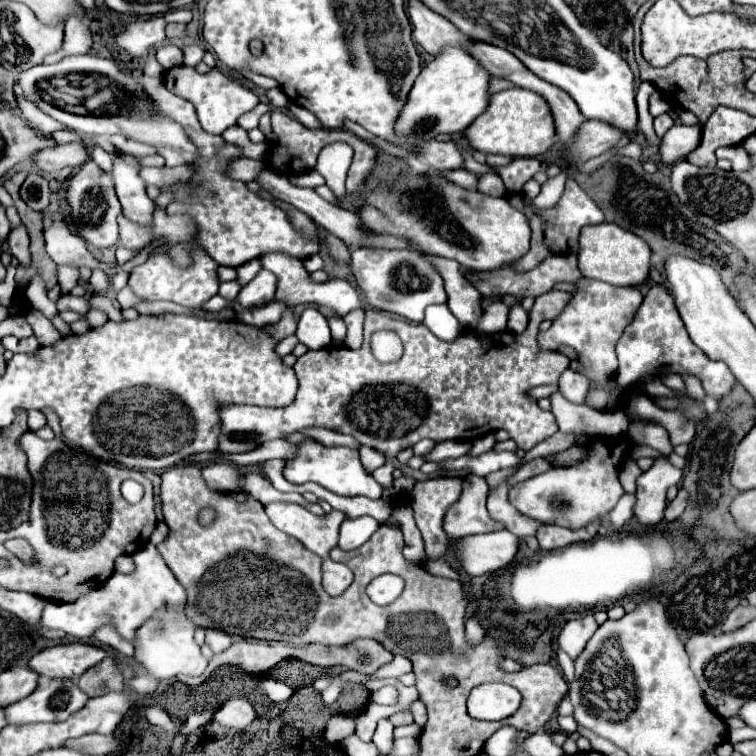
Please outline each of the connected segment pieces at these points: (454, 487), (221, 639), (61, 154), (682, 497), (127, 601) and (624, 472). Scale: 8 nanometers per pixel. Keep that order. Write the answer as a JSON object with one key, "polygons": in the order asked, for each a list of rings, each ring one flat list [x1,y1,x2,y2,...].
{"polygons":[[[448,477,418,481,412,489,410,507,414,511,416,525,424,537,428,559,440,559,440,535,446,541,448,551,450,543,446,533,442,531,442,517,458,497,460,497,460,481]],[[208,629,206,631,206,645,212,649,212,653,222,653,224,649,228,649,232,645,234,637,222,633,222,631,216,631,216,629]],[[82,141,42,149,34,155,36,167,46,173,58,173,64,167,78,167,88,159,88,147]],[[680,489,676,499,668,503,668,507,664,511,664,521,668,523,668,521,674,521,676,517,680,517,680,513,684,511,684,505,686,505,686,493,684,493,684,489]],[[148,543,144,549,136,551,132,555,132,559,136,563,134,573,130,573,130,575,114,573,100,589,94,589,92,593,88,593,88,597,82,597,76,603,56,604,47,601,40,623,36,627,32,627,32,631,40,633,40,627,62,629,68,635,74,635,78,639,90,639,90,637,94,637,96,629,100,629,104,625,112,625,122,639,126,639,128,643,134,645,138,627,144,625,144,621,152,619,160,609,182,607,186,601,186,593,184,593,184,587,176,581,174,573,170,573,168,565,164,563,164,559,160,557,158,549,152,543]],[[635,460,628,461,618,474,618,479,624,487,626,493,634,493,636,491,636,479,643,473,638,467]]]}

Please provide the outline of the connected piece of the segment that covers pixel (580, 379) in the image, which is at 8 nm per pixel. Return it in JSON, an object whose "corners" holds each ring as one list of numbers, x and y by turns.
{"corners":[[568,368,560,376,558,387,561,394,569,401,584,404,590,381,581,373]]}

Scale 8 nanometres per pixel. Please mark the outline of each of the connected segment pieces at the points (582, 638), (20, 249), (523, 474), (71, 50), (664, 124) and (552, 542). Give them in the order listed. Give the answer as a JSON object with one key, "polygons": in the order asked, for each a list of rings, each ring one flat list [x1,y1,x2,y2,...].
{"polygons":[[[592,613,584,615,584,617,580,617,580,619,568,621,568,623,562,627,560,635,558,635,558,645,560,645,560,649,564,649,572,659,576,659,576,657,582,653,584,645,588,643,588,639,592,637,592,633,594,633,596,629,598,629,598,623,596,623,596,619,594,619]],[[23,225,16,229,11,229,7,238,10,254,14,256,20,264,29,265,31,263,31,255,29,252,30,239,26,228]],[[532,459,532,461,528,461,526,465,522,465,522,467,508,479,508,485,514,485,514,483,524,481,524,479,530,479,530,477,534,477,534,475,538,475,538,473,544,473,546,469,550,469,550,463,548,463,546,459]],[[68,17,66,29,64,29,64,43,56,53,50,53,44,57,44,63,58,63,60,59,68,55,80,55,90,53,92,47,92,33,88,29,88,19,84,17]],[[658,115,656,119,654,119,654,131,656,131,656,135,658,137,662,137,670,127,672,127,672,119,670,119,670,115]],[[600,521,588,525,584,531,572,531,572,529,554,527,554,525,540,525,540,529,536,531,536,539,542,551,554,551,574,543,584,543,594,539,594,535,598,533,598,527,600,527]]]}

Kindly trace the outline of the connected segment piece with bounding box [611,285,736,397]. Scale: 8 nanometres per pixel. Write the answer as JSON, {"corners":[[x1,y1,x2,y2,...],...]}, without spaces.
{"corners":[[652,285,648,295,644,297,642,305,638,307,632,323,624,329,622,337,616,343,616,355,618,355,618,375,612,381,611,387,628,387,638,381,642,375,662,375,662,373,692,373,696,375,704,391,710,397,724,397,732,391,736,385,734,375,730,373,728,365,720,361,710,361,688,337,684,323,680,321,680,315,676,311,674,299,668,295,668,291,662,285]]}

